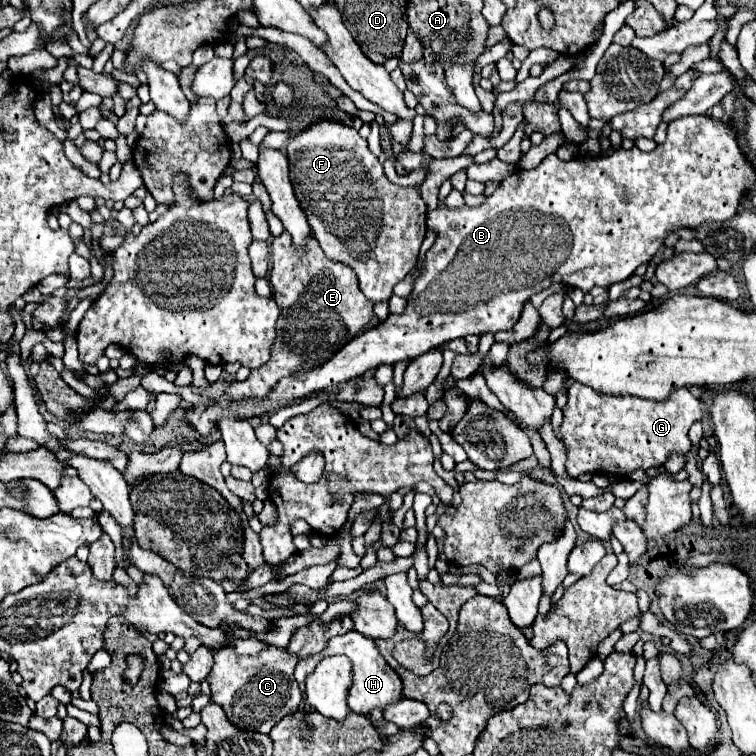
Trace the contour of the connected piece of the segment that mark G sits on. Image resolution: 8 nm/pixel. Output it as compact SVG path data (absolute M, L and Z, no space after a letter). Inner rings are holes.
M569 382L567 398L569 400L563 410L563 422L561 422L559 430L561 430L561 442L567 450L565 472L569 478L577 478L583 472L627 478L629 472L633 472L637 468L647 470L651 466L661 466L661 464L665 464L665 460L671 452L685 454L691 450L691 440L687 436L689 426L697 420L703 420L701 402L687 388L677 388L675 392L671 392L671 396L667 400L655 402L655 400L643 400L637 396L599 394L581 382Z

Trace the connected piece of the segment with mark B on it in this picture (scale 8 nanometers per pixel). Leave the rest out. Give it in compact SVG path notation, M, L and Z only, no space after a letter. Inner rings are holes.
M685 116L667 128L665 144L651 152L619 148L611 156L579 154L569 162L549 154L533 170L515 170L499 188L479 206L461 206L455 210L435 208L427 212L427 228L439 232L437 242L425 256L425 270L417 276L413 292L403 314L391 314L383 324L349 340L327 364L307 372L295 372L275 384L271 396L251 404L229 404L227 410L239 420L271 416L313 392L335 388L355 376L365 374L381 364L413 360L431 348L443 346L453 338L469 334L485 334L509 330L519 320L523 304L553 282L581 288L589 292L593 286L609 288L615 282L627 280L637 266L649 262L663 246L669 232L693 228L703 222L721 222L737 214L739 202L755 184L755 170L741 154L735 130L725 122L715 122L709 116Z

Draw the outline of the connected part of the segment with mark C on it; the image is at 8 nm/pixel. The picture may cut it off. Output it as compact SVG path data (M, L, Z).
M267 646L259 656L239 656L233 648L223 648L215 654L215 664L207 676L211 686L211 700L217 702L231 724L243 730L269 734L271 728L299 708L299 684L293 678L297 656L287 648Z

